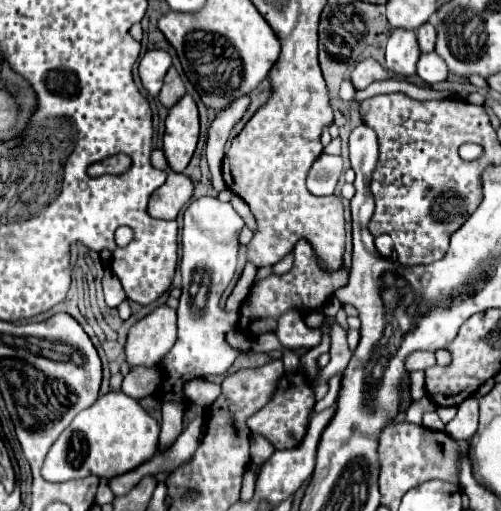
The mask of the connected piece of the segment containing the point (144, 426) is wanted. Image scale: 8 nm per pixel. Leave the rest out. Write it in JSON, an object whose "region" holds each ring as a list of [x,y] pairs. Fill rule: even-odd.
{"region":[[[110,391],[96,399],[96,403],[84,409],[62,431],[62,435],[50,447],[42,475],[48,481],[70,481],[86,475],[112,479],[124,475],[138,465],[150,461],[158,447],[160,425],[140,407],[140,403],[122,391]]]}

